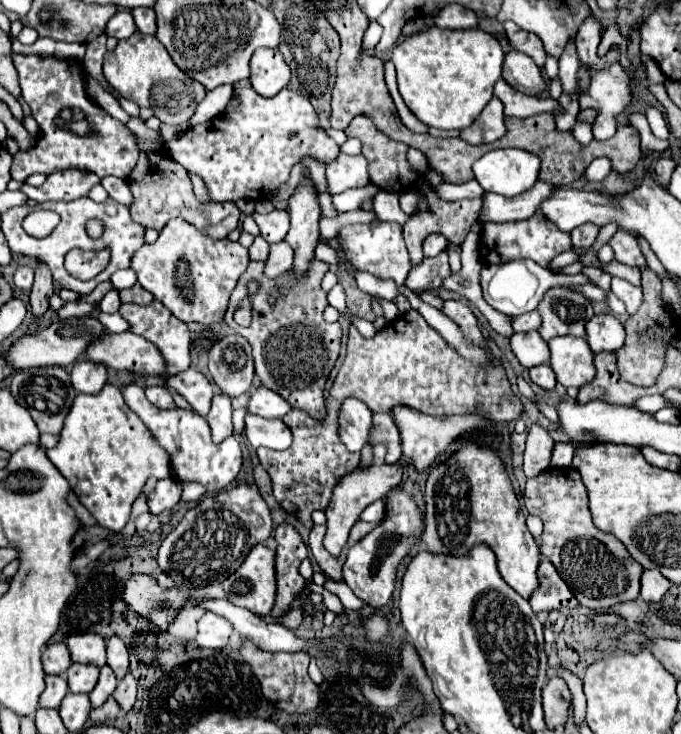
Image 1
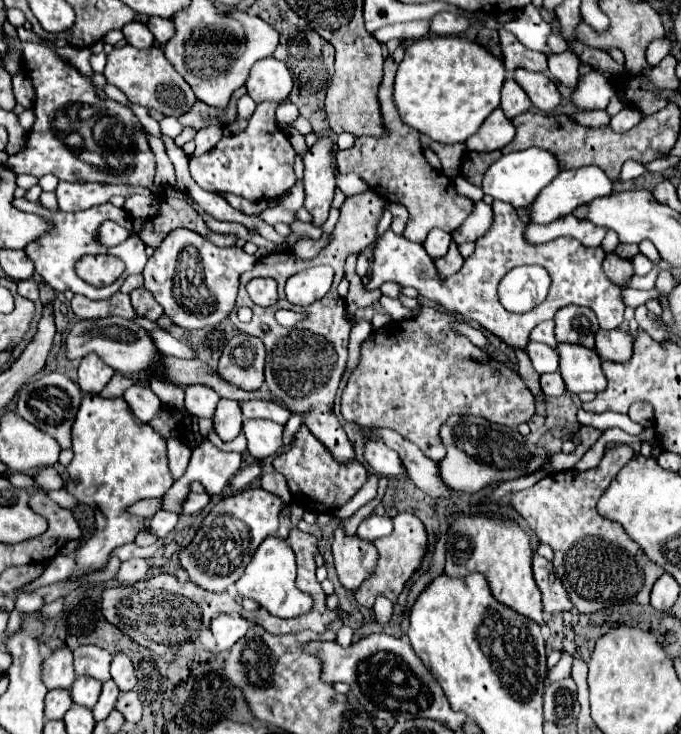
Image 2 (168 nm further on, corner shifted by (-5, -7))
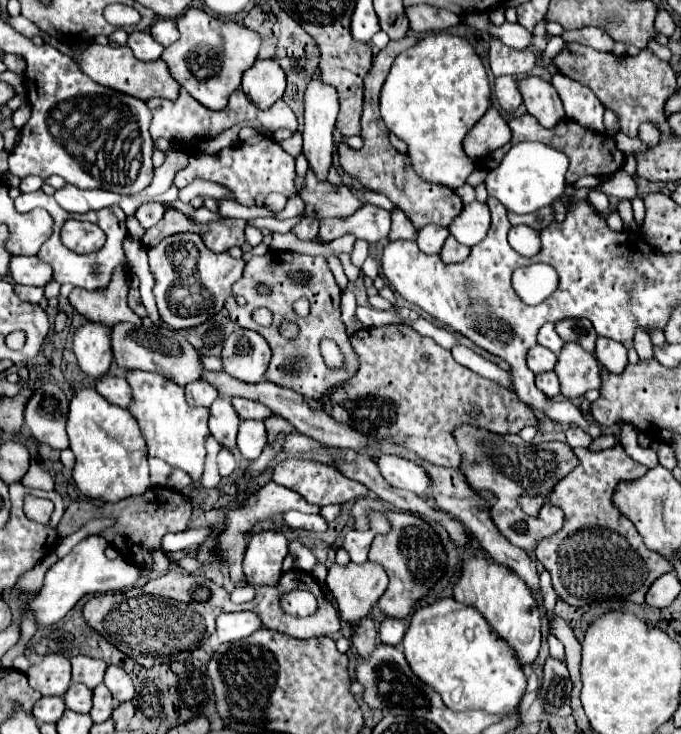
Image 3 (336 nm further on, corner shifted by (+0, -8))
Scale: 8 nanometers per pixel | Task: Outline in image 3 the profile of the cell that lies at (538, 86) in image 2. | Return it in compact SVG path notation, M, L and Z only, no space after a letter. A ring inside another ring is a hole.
M529 75L517 83L527 113L539 119L543 127L553 127L557 121L565 117L561 99L557 99L557 91L553 91L553 85L541 77Z

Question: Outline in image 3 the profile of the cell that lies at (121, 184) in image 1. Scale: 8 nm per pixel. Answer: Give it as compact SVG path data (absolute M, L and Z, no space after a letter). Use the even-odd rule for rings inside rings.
M143 203L143 205L135 211L135 217L137 217L137 221L141 223L141 227L149 229L149 227L153 227L153 225L161 219L163 213L165 213L165 207L163 207L161 203Z

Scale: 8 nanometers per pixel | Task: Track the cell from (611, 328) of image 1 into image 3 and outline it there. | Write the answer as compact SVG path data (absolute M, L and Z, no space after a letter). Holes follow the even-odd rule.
M599 337L597 347L595 347L595 357L597 361L611 373L623 373L627 365L627 349L623 343Z

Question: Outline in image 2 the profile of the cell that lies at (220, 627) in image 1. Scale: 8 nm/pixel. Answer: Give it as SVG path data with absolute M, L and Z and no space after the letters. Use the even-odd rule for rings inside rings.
M220 614L214 618L210 630L218 642L218 650L230 650L246 632L250 622L240 614Z

